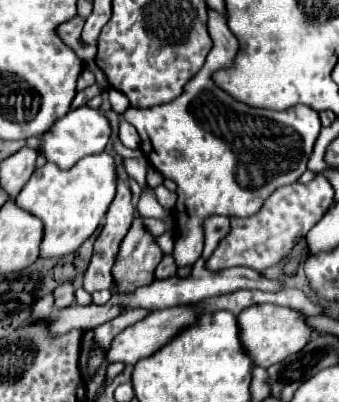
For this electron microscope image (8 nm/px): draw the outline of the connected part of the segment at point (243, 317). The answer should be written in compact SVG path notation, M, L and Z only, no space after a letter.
M254 304L244 308L238 316L240 344L250 356L252 364L260 368L270 368L274 362L280 362L286 356L302 350L308 336L310 336L310 326L306 326L302 316L292 308L284 308L276 304Z

